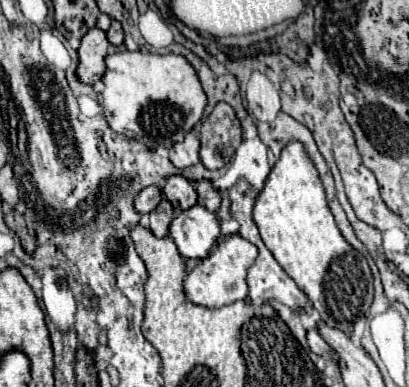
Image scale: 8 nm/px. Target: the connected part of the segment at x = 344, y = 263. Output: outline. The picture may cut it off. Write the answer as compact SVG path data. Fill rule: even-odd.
M291 140L281 150L279 160L257 196L253 218L265 246L305 292L323 322L341 332L351 332L353 318L371 306L373 274L367 258L359 254L337 228L327 206L319 172L299 140Z

